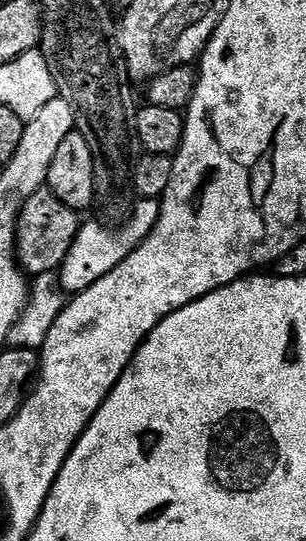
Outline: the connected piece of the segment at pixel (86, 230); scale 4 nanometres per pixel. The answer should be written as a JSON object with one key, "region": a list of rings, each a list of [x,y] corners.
{"region":[[[139,199],[133,205],[130,214],[131,216],[115,232],[108,225],[97,224],[94,220],[88,221],[87,224],[85,221],[79,227],[76,238],[72,242],[72,250],[68,250],[68,258],[64,258],[58,272],[63,293],[77,294],[88,290],[88,286],[100,282],[104,274],[116,270],[116,266],[124,262],[124,258],[128,258],[128,254],[132,254],[132,250],[136,250],[136,246],[140,246],[144,238],[148,238],[152,226],[156,226],[156,218],[160,214],[160,203],[158,200]]]}

